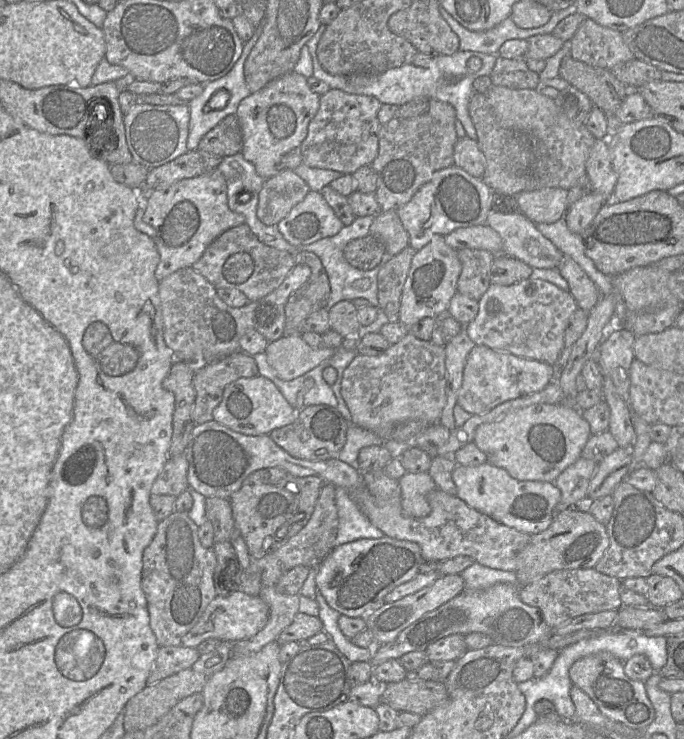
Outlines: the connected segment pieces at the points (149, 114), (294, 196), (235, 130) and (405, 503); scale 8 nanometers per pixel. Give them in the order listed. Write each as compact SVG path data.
M135 103L124 115L125 135L128 149L134 162L147 167L149 170L187 152L187 138L190 111L184 105L154 105Z
M284 170L265 179L258 193L258 219L267 226L277 225L309 191L307 183L293 170Z
M228 115L200 140L197 149L222 158L240 153L243 136L236 115Z
M406 472L399 480L401 488L401 507L403 512L412 518L426 517L430 511L427 495L437 489L436 484L428 474Z

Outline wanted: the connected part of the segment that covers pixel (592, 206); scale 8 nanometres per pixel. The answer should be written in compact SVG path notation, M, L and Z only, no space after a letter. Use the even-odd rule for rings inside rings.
M591 191L569 205L564 215L568 228L573 233L581 235L606 202L601 194Z

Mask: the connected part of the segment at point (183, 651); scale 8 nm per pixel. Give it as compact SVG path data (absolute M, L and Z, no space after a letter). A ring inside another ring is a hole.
M161 646L158 648L153 669L146 680L152 686L160 680L179 671L192 668L201 654L196 648L180 646Z

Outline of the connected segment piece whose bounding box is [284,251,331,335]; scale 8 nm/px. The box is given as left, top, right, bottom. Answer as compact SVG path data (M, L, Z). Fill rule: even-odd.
M301 251L294 255L295 264L306 264L311 269L308 280L293 292L285 305L284 335L303 333L306 319L325 308L330 297L330 283L320 258L313 252Z

